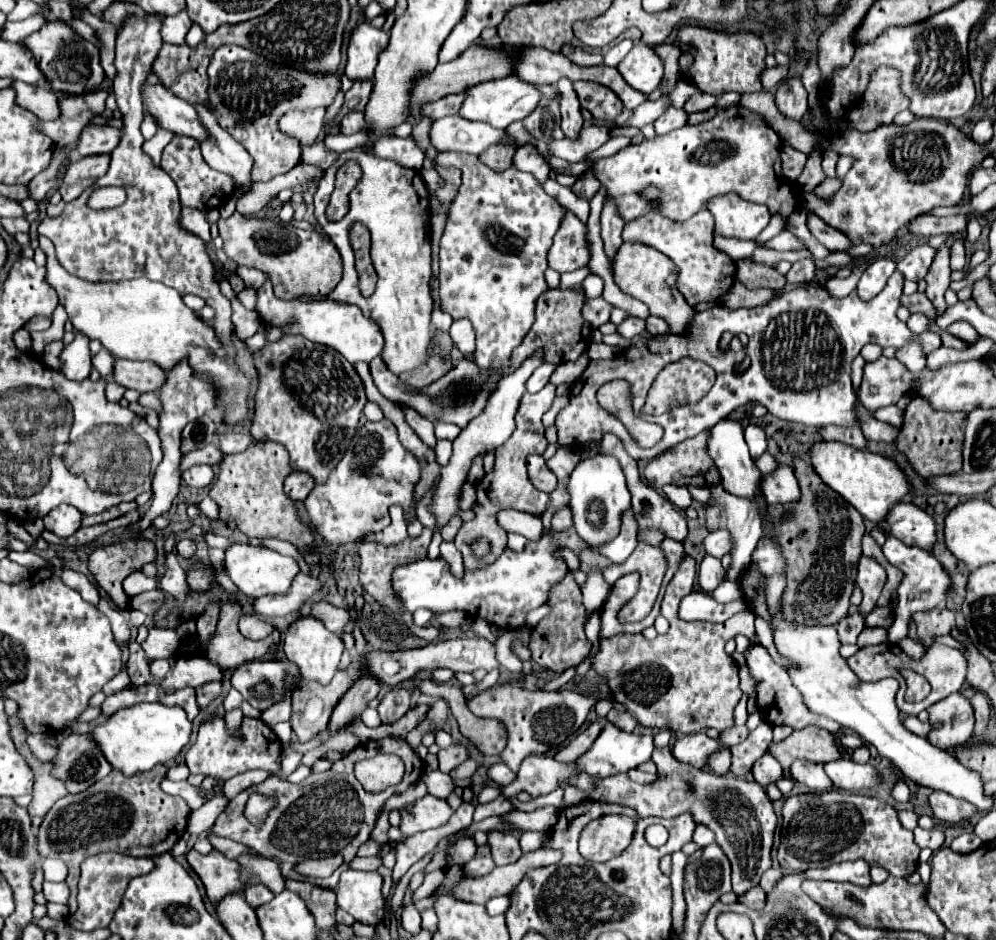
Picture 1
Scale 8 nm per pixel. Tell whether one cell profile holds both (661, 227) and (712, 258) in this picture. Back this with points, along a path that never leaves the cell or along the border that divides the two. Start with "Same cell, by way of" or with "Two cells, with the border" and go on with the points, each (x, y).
Same cell, by way of (686, 244)

